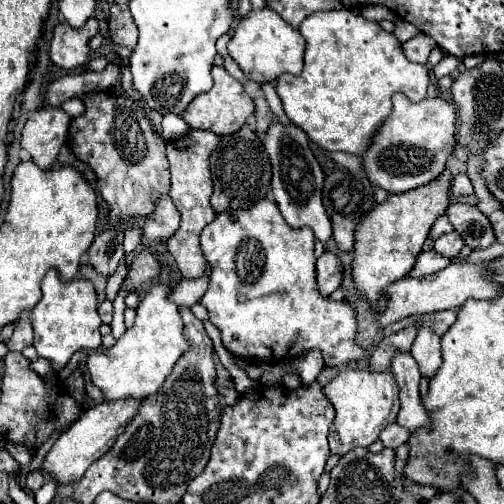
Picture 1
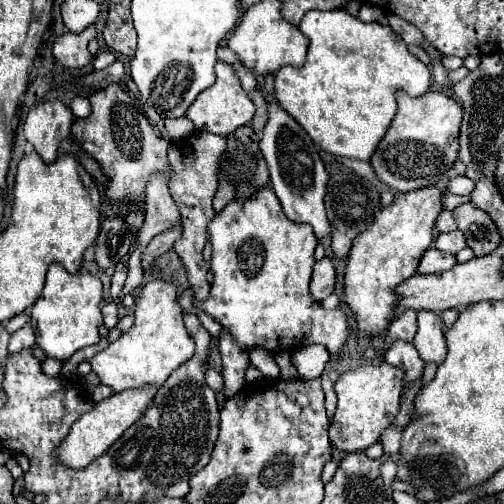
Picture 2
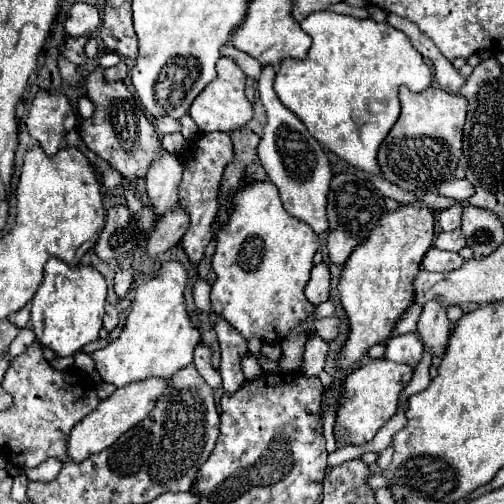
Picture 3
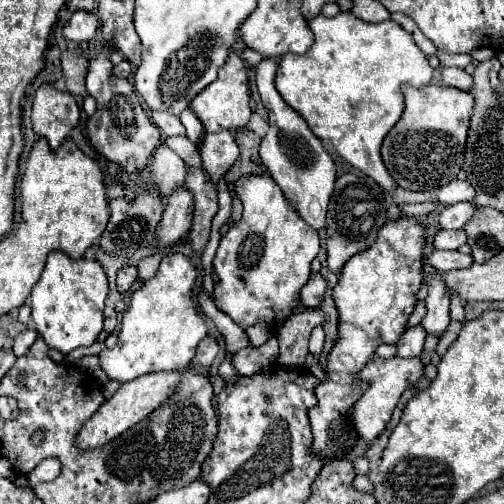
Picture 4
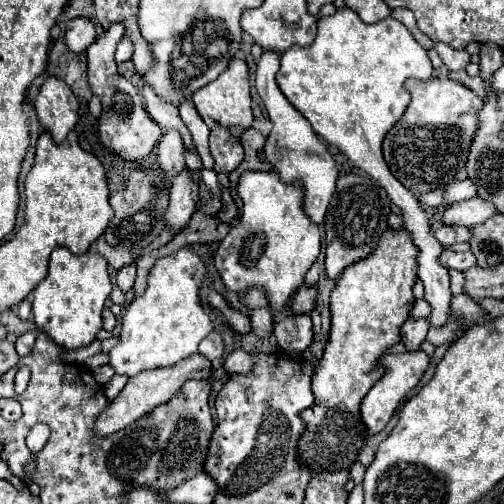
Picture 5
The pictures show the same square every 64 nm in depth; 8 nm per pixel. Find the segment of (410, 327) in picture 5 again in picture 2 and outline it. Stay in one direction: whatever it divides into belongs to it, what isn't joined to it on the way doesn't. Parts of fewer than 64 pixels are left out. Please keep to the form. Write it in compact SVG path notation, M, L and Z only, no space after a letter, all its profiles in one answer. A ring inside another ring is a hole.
M394 340L390 348L384 352L384 360L408 372L408 380L404 380L404 386L412 384L418 378L418 374L422 374L424 370L424 360L420 358L416 346L406 340Z

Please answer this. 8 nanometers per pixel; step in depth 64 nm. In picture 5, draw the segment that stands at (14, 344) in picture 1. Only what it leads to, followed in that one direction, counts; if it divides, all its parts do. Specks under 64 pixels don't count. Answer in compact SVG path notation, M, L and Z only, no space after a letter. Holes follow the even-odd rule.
M26 332L26 334L18 336L18 340L16 340L16 352L18 352L18 356L26 356L34 348L34 340L36 340L34 332Z

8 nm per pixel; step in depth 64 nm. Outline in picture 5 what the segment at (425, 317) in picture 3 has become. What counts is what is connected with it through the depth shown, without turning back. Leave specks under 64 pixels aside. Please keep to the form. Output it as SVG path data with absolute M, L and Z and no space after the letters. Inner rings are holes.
M344 6L338 8L336 14L318 20L318 36L310 46L292 46L280 56L276 82L288 102L312 124L314 132L332 146L338 146L358 168L378 180L390 200L402 210L404 230L418 248L418 278L426 290L424 300L432 306L428 322L432 326L442 326L448 320L452 298L448 270L440 264L444 248L432 236L426 210L416 196L392 176L382 158L382 140L386 132L410 104L410 92L404 82L408 78L428 80L430 76L432 64L426 48L414 40L412 32L402 22L388 16L376 24L366 24L352 8Z

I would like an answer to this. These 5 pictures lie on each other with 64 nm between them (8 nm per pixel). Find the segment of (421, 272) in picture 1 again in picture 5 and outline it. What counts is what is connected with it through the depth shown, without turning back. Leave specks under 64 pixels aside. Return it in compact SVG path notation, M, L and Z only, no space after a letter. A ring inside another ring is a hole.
M468 250L468 252L442 252L440 256L440 262L446 266L446 268L454 268L454 270L468 270L472 266L476 266L476 256Z

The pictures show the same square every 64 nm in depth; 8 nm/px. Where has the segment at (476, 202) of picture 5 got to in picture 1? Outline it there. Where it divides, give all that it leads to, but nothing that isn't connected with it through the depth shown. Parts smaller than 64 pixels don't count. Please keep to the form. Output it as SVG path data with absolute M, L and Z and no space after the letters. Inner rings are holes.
M442 214L436 222L434 222L434 226L432 226L432 230L430 230L430 234L434 236L434 238L438 238L438 236L442 236L442 234L448 234L448 232L452 232L454 230L454 226L452 226L452 222L448 220L448 216L446 214Z

